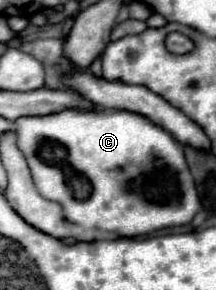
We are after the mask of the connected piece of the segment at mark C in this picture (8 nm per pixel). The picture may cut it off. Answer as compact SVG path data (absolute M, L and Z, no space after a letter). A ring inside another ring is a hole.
M64 110L50 116L16 120L18 148L32 172L38 192L58 202L64 216L84 228L100 228L120 236L144 236L162 228L190 224L200 210L194 178L184 158L184 146L164 128L132 112L78 112ZM154 168L170 168L178 176L180 200L158 204L148 202L134 186ZM80 176L80 178L78 178Z

